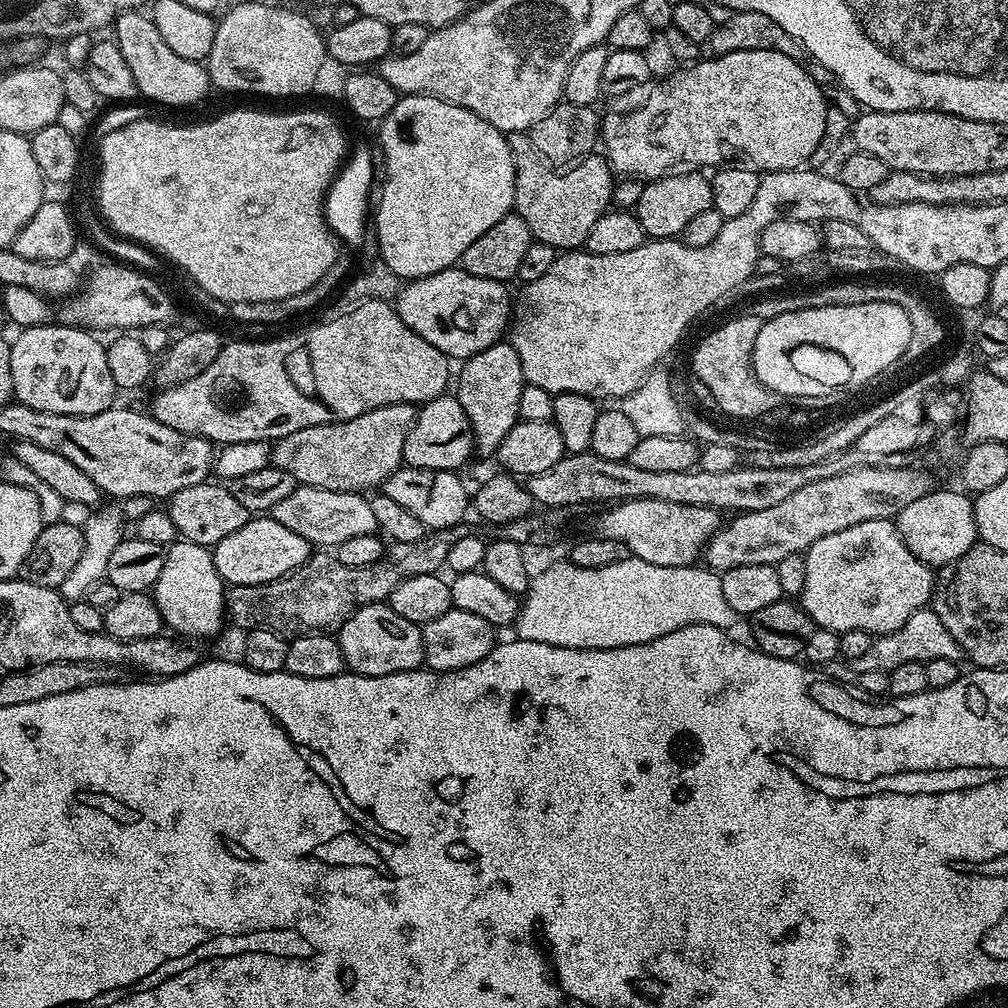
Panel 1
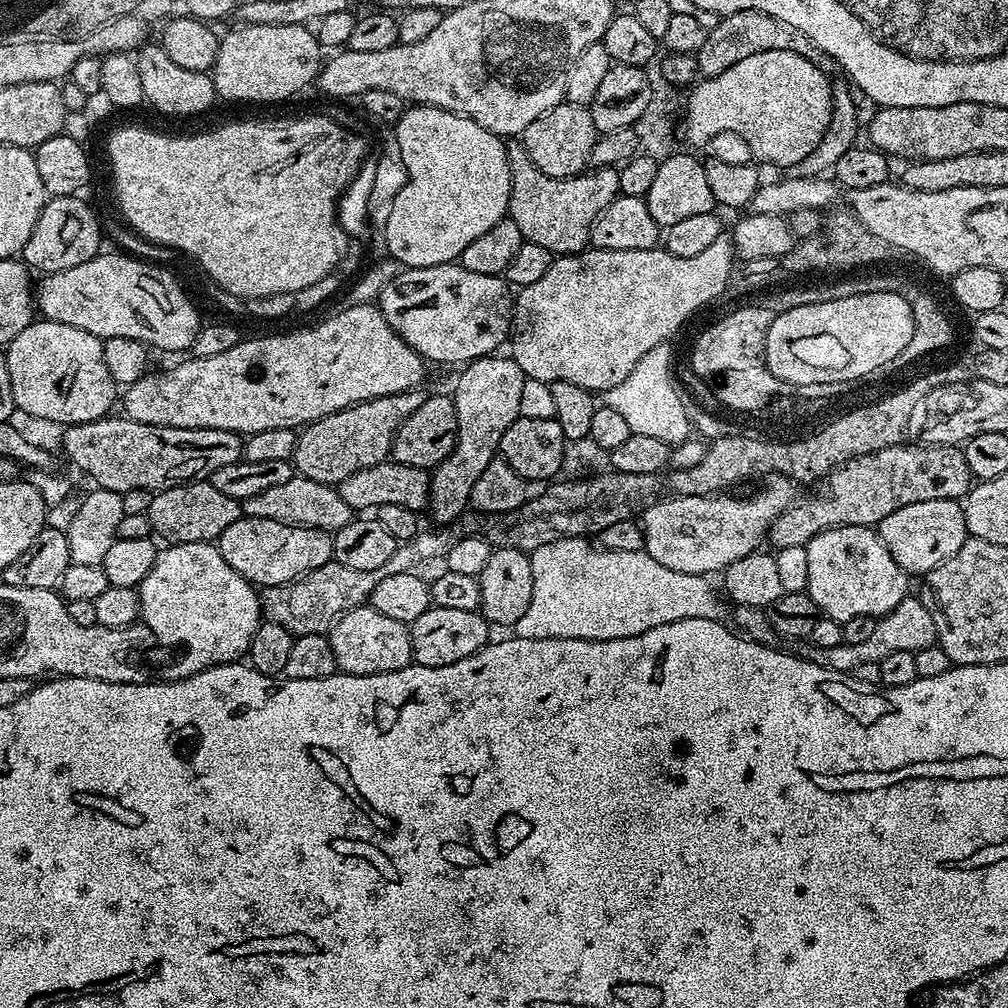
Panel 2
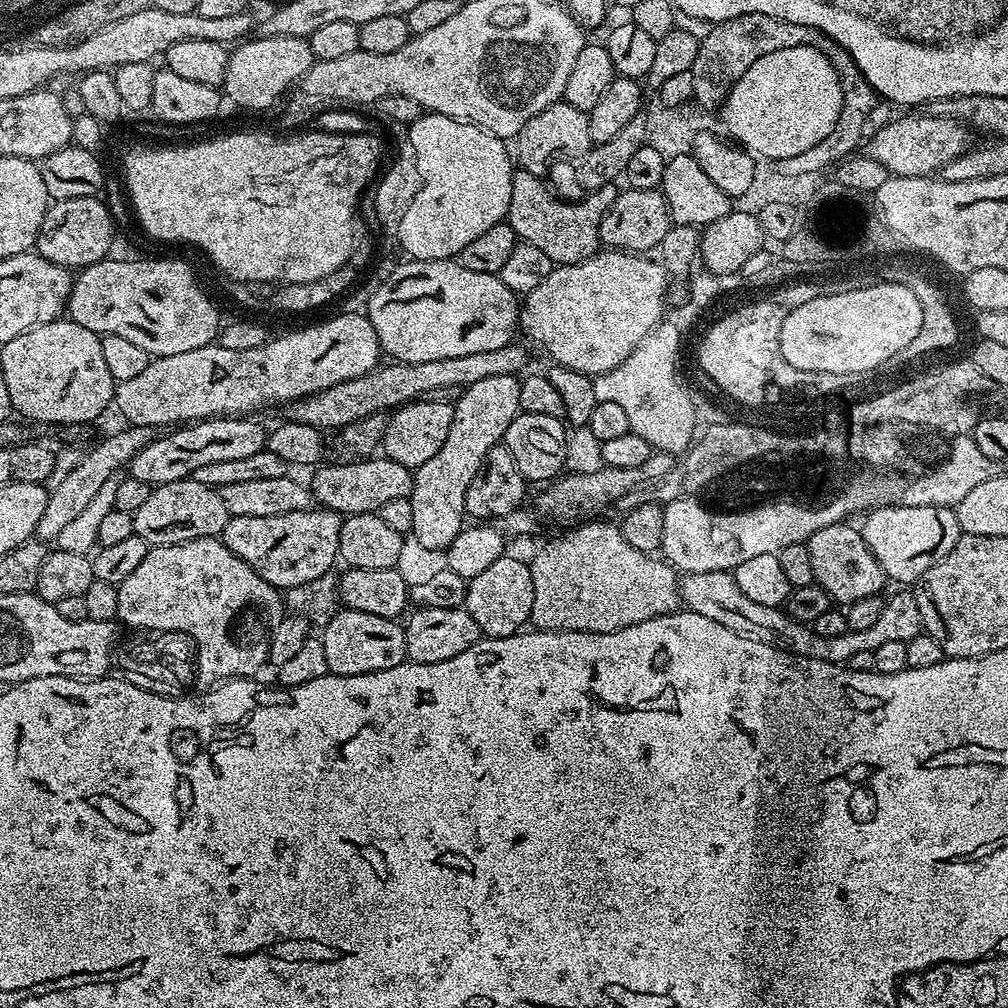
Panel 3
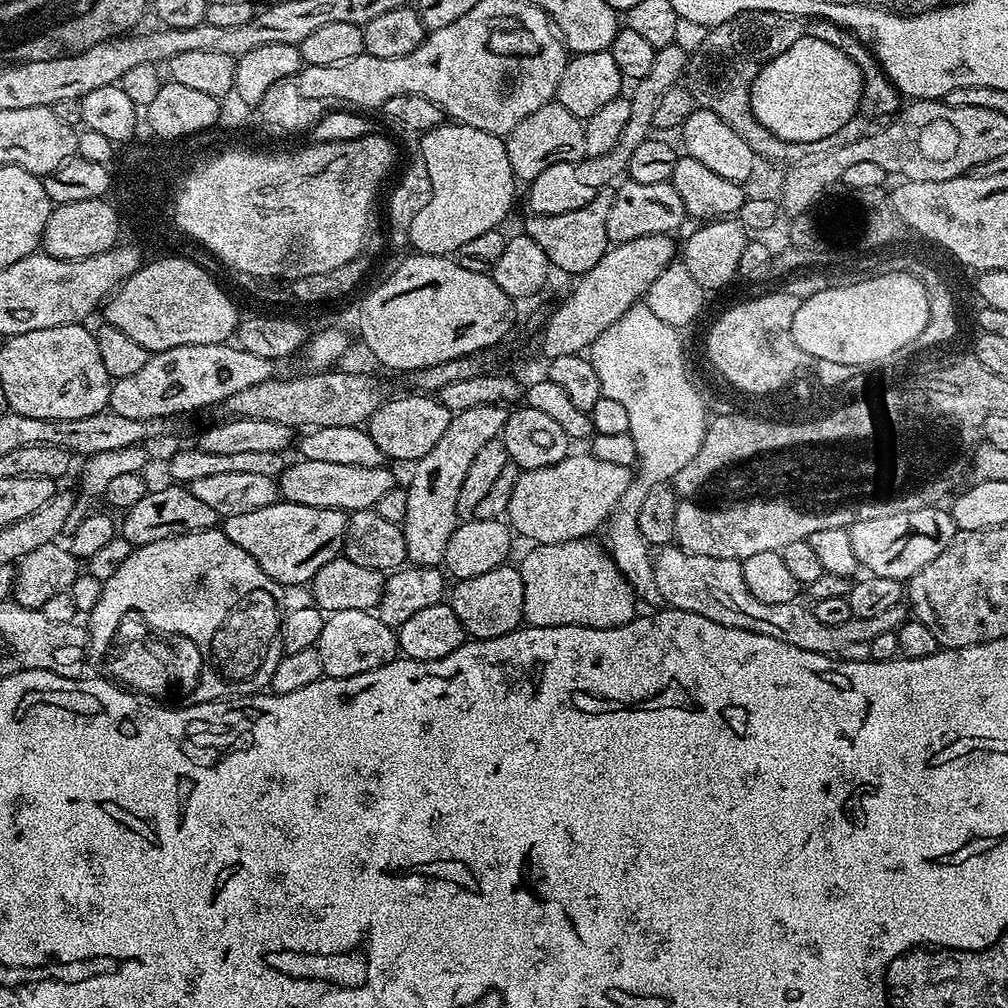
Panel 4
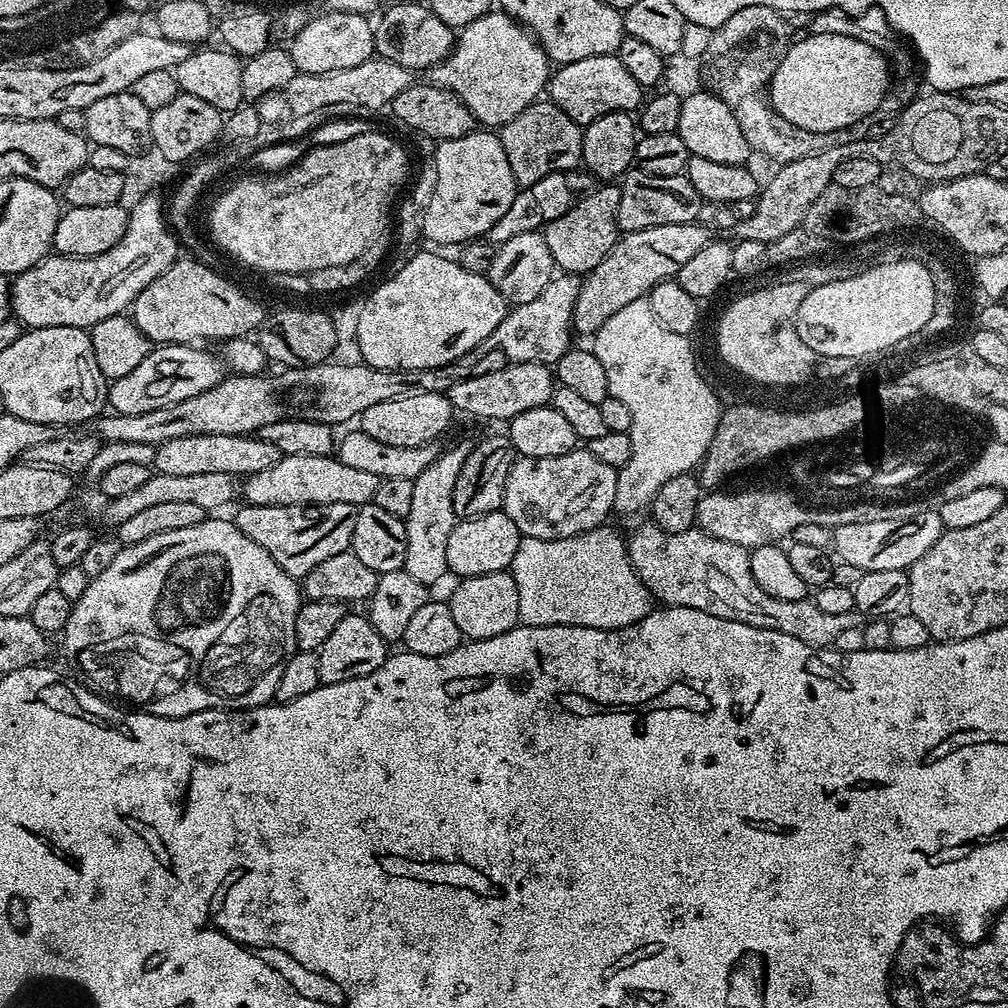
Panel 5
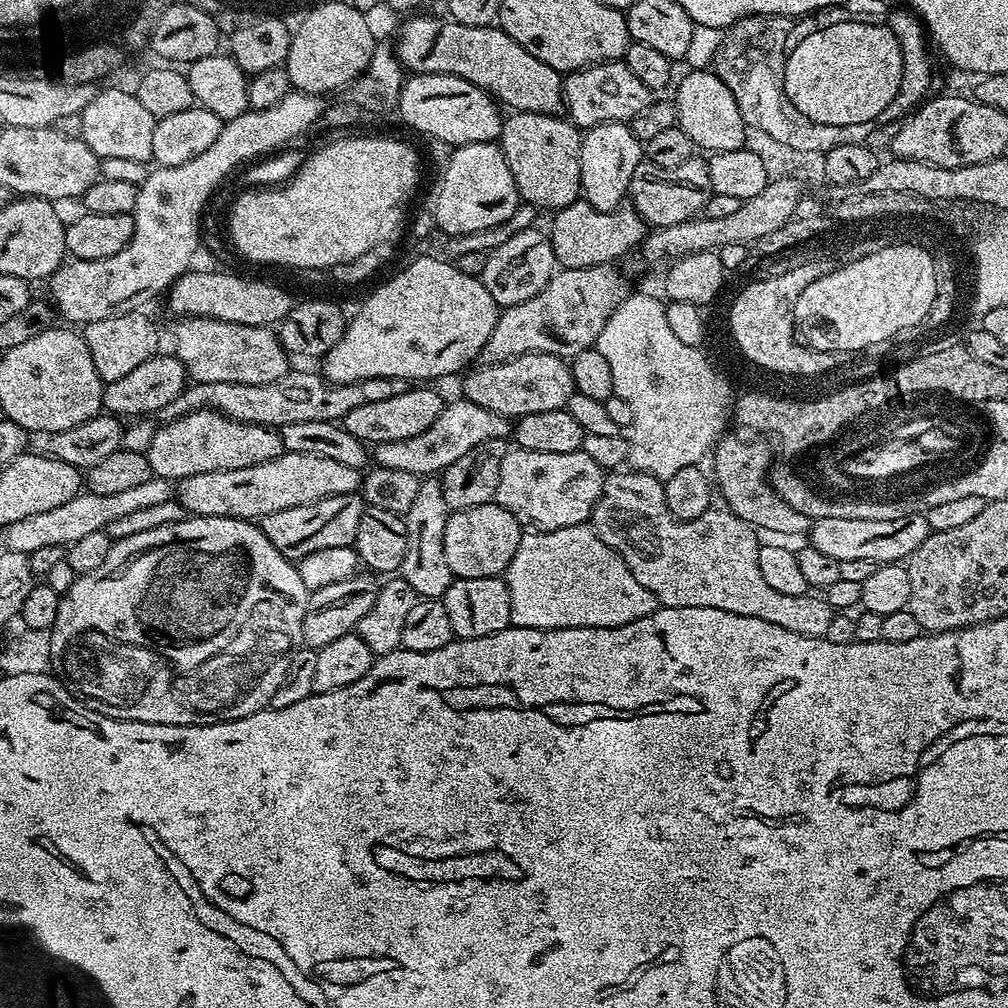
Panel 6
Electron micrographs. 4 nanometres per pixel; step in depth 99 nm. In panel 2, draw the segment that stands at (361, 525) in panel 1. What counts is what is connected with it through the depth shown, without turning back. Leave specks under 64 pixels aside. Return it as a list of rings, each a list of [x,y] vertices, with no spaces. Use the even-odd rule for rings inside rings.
[[[294,474],[290,482],[281,482],[278,486],[270,486],[270,490],[262,490],[258,494],[246,497],[242,501],[242,512],[245,516],[270,518],[283,524],[321,528],[329,534],[335,534],[354,519],[353,508],[346,506],[346,502],[333,485],[314,482],[299,474]]]

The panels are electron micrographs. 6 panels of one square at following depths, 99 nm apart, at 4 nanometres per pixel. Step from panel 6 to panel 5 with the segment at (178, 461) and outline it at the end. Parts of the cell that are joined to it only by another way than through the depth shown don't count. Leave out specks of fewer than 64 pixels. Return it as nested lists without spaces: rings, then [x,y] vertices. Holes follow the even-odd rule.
[[[194,434],[174,438],[159,445],[156,450],[154,468],[162,474],[230,474],[237,478],[253,476],[258,470],[274,466],[281,458],[274,442],[261,440],[259,435],[231,436],[230,434]]]

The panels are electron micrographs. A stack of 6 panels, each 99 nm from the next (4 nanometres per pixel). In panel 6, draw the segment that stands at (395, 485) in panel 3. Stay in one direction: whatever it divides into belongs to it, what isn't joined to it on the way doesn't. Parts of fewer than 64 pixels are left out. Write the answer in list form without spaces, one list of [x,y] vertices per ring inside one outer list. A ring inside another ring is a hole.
[[[281,452],[278,458],[258,466],[242,466],[242,470],[214,470],[210,474],[194,474],[179,481],[174,496],[193,516],[225,516],[235,520],[259,521],[266,514],[275,514],[290,506],[302,506],[338,494],[359,493],[361,469],[318,458],[318,454]]]

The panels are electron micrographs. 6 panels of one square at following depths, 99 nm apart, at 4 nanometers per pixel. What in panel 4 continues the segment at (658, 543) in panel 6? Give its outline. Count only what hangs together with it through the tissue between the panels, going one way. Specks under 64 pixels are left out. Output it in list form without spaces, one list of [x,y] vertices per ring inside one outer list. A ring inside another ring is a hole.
[[[664,546],[657,552],[660,553],[655,553],[652,562],[654,582],[658,582],[658,590],[667,607],[686,610],[690,614],[702,614],[702,618],[710,618],[710,622],[718,622],[731,628],[741,628],[770,638],[778,638],[778,642],[793,644],[802,650],[839,654],[842,646],[851,646],[854,642],[868,642],[878,638],[878,634],[896,631],[906,619],[905,605],[898,603],[890,606],[890,610],[878,614],[878,618],[854,618],[850,622],[841,622],[839,626],[826,626],[826,622],[814,618],[811,607],[803,608],[800,602],[758,602],[758,598],[750,594],[742,578],[742,563],[739,560],[710,558],[685,552],[679,546]]]

